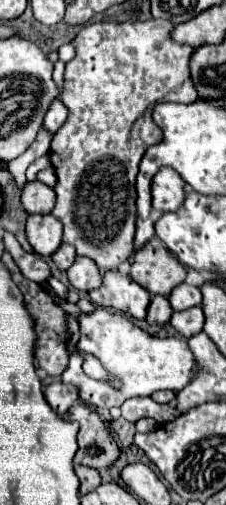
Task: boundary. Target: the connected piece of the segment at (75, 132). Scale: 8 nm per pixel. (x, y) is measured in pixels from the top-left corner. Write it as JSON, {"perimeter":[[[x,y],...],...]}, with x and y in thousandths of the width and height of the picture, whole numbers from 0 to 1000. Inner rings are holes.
{"perimeter":[[[659,38],[659,42],[606,42],[606,46],[491,46],[491,42],[447,42],[447,46],[412,46],[367,53],[332,77],[314,81],[314,89],[332,93],[332,113],[288,129],[288,172],[279,172],[279,204],[305,216],[305,232],[279,244],[279,251],[235,267],[226,279],[226,327],[243,331],[243,347],[252,347],[252,362],[243,362],[243,382],[252,382],[252,402],[243,414],[226,418],[235,430],[252,430],[279,442],[279,481],[305,481],[341,493],[341,505],[376,505],[394,513],[412,513],[429,521],[438,533],[518,533],[535,521],[571,517],[571,509],[597,501],[597,350],[615,339],[615,319],[642,303],[642,295],[677,283],[704,283],[712,275],[712,255],[695,255],[695,248],[668,236],[668,220],[704,200],[774,200],[774,204],[810,204],[810,196],[827,196],[827,204],[872,200],[872,180],[845,164],[845,149],[836,149],[836,109],[854,105],[845,93],[827,89],[792,89],[774,81],[748,77],[748,65],[765,57],[765,46],[739,38]]]}

